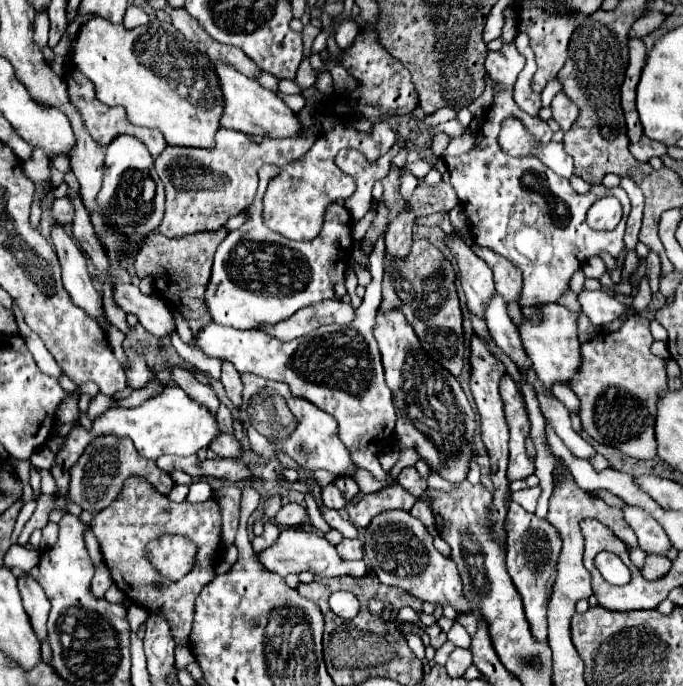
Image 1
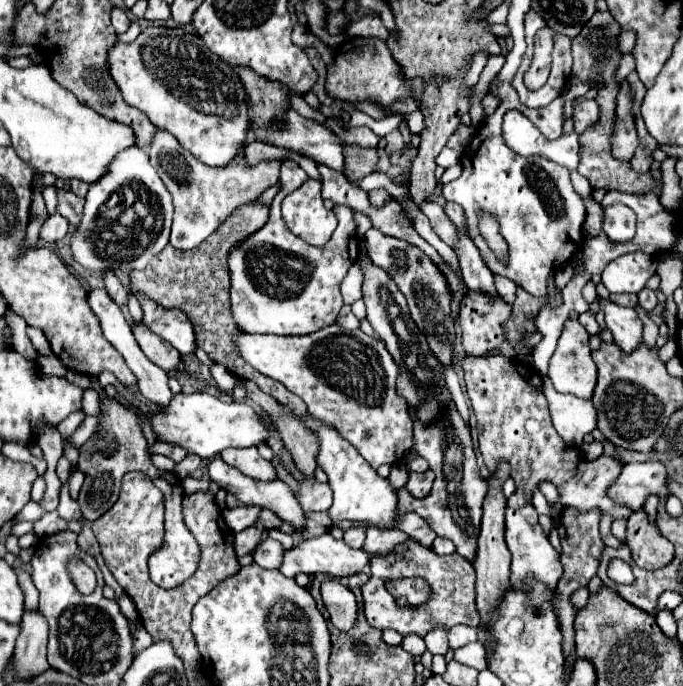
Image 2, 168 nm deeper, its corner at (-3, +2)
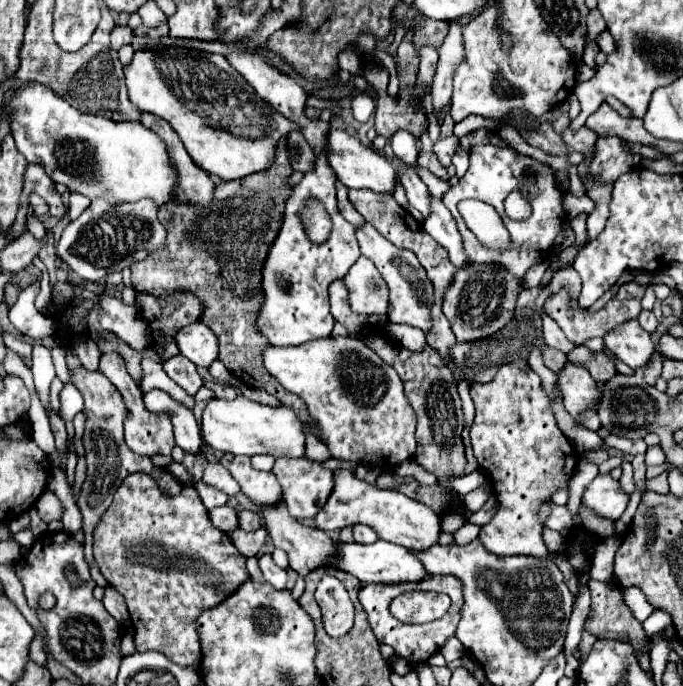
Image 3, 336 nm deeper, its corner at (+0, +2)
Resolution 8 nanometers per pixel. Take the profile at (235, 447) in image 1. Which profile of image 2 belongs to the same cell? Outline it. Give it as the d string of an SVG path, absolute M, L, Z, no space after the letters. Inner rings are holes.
M231 447L231 449L223 449L219 455L225 463L237 467L241 473L245 473L253 479L269 481L269 479L277 477L275 467L259 455L257 447L249 447L249 449L233 449Z

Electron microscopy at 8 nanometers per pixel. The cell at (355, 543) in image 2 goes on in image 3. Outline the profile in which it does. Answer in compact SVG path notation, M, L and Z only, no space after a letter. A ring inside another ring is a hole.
M356 525L356 527L354 527L354 539L356 539L358 543L374 543L374 541L378 539L378 535L376 535L376 531L374 531L372 527L368 527L368 525Z

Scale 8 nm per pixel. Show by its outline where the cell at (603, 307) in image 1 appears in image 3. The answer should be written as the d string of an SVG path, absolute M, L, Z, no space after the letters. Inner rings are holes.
M626 321L618 325L604 337L604 343L620 361L632 369L646 367L656 351L650 335L638 325L638 321Z

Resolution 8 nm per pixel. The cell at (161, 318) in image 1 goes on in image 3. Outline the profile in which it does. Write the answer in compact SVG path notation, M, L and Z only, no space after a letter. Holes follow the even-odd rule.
M200 321L186 325L176 335L178 349L196 367L210 367L218 359L218 339L212 329Z

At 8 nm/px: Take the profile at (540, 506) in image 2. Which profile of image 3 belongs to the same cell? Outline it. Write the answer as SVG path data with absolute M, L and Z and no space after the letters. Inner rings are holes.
M554 505L552 507L552 515L546 521L546 527L554 529L554 531L562 531L566 527L572 527L572 515L570 515L570 511L566 507Z

